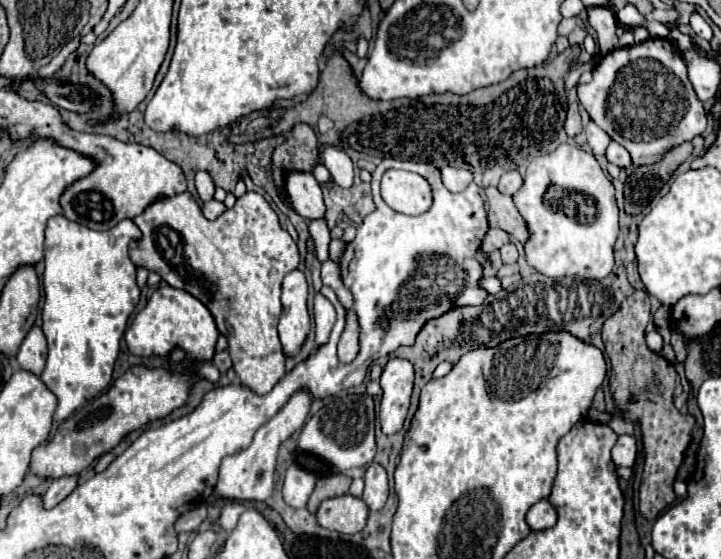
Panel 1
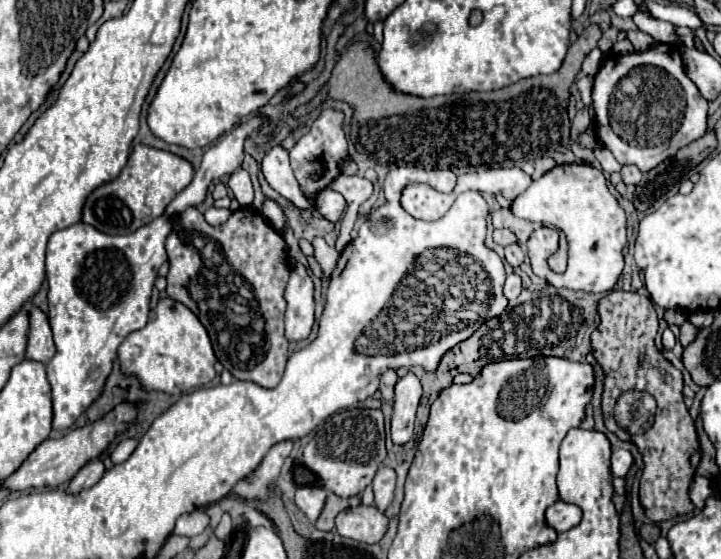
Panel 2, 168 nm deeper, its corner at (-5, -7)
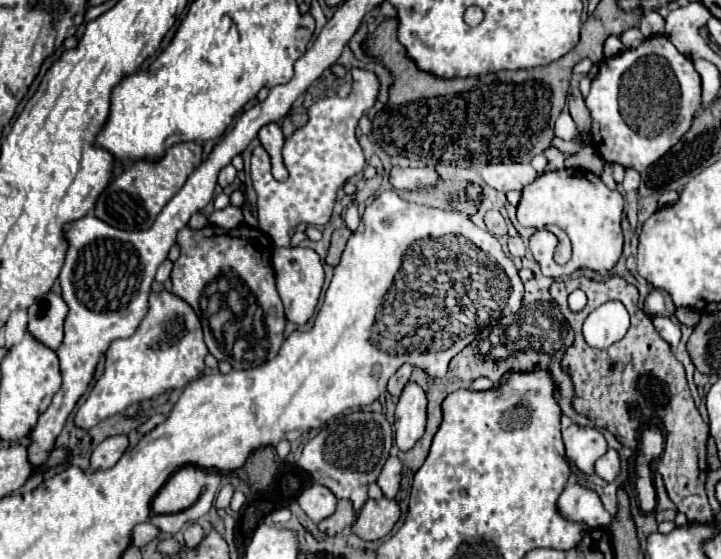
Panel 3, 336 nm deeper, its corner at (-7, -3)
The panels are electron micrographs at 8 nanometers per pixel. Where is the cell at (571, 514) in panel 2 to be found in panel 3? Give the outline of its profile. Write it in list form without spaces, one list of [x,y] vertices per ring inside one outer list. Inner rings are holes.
[[[578,483],[566,485],[558,499],[558,511],[564,519],[584,523],[588,527],[608,527],[612,521],[610,513],[602,507],[600,497]]]

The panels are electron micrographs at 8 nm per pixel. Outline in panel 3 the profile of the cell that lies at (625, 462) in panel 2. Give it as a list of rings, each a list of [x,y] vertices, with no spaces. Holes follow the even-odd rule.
[[[608,449],[594,465],[594,471],[598,477],[602,477],[604,481],[614,481],[620,475],[620,453],[616,449]]]

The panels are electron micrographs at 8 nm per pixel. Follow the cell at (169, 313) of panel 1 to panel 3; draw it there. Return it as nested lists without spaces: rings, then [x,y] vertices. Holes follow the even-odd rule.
[[[170,291],[152,293],[150,309],[138,331],[128,339],[116,339],[106,351],[104,375],[96,381],[90,397],[76,413],[76,425],[90,429],[100,421],[120,413],[130,403],[152,399],[172,389],[184,389],[190,381],[200,377],[206,369],[204,357],[208,347],[204,345],[202,325],[192,307]]]

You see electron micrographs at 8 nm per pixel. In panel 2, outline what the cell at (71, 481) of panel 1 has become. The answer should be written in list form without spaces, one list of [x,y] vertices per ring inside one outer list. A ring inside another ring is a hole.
[[[94,459],[94,461],[86,463],[86,465],[78,471],[78,475],[70,481],[68,491],[70,491],[70,493],[80,493],[82,489],[88,489],[88,487],[96,485],[96,483],[102,479],[104,471],[106,471],[106,469],[104,469],[104,463],[102,463],[100,459]]]

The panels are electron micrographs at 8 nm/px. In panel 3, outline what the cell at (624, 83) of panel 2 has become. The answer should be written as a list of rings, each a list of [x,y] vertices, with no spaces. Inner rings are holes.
[[[666,35],[648,37],[638,49],[628,49],[618,57],[608,57],[604,63],[600,63],[600,71],[594,77],[590,93],[586,97],[586,105],[592,113],[592,145],[608,163],[620,163],[626,169],[644,171],[664,153],[668,153],[668,149],[676,145],[676,141],[690,129],[694,115],[702,107],[700,97],[700,75],[694,71],[692,59],[682,55]],[[666,63],[670,65],[672,73],[666,73]],[[674,77],[680,89],[674,89]]]

